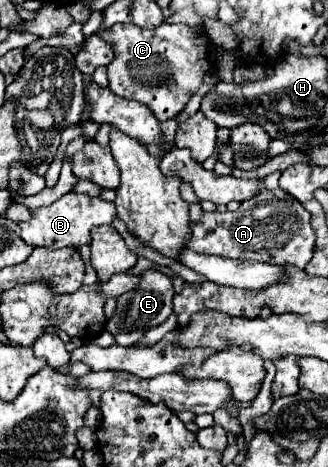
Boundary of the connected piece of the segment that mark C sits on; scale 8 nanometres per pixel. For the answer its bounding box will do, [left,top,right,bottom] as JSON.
[95,24,215,122]

